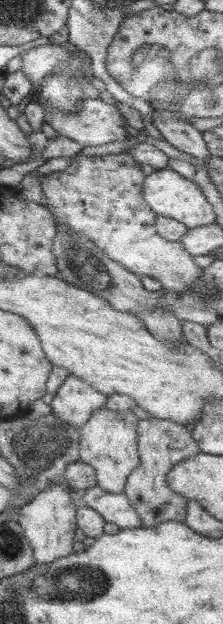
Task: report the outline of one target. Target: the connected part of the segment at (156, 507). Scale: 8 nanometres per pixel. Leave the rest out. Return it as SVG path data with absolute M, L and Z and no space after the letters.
M158 418L139 419L136 431L141 462L128 476L123 495L129 499L144 528L154 527L164 521L184 523L188 499L170 490L166 476L176 463L201 451L192 437L192 431L175 421Z

